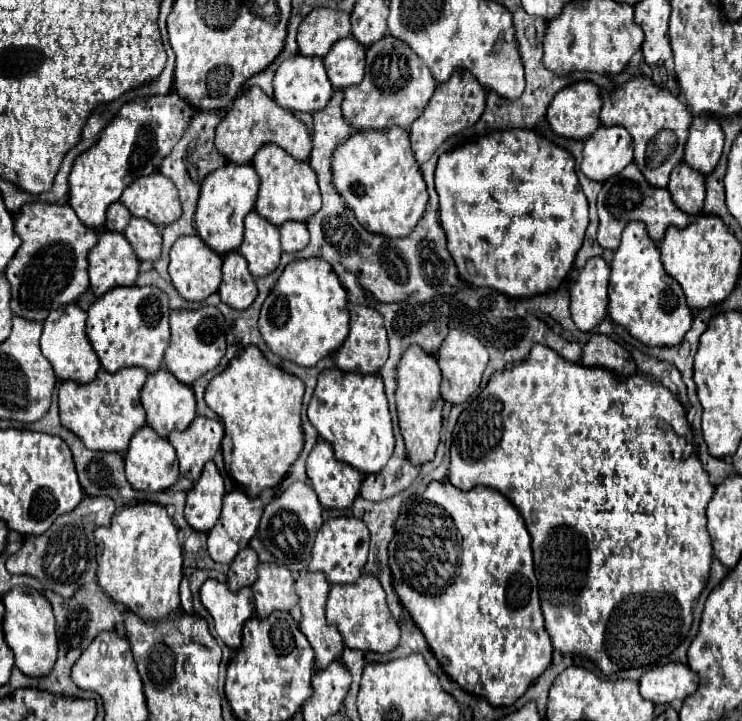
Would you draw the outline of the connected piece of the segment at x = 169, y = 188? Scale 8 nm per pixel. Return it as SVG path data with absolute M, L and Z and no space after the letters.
M161 171L135 179L121 195L121 203L133 217L143 217L155 225L171 225L181 217L179 193Z

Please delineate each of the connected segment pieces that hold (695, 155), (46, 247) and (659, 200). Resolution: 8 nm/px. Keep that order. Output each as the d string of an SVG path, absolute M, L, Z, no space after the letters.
M699 115L693 119L689 129L689 139L685 145L685 163L709 175L723 153L723 131L711 115Z
M25 203L15 217L21 247L5 267L11 283L11 309L15 315L43 321L49 311L75 303L89 289L87 253L97 243L97 231L85 227L69 203Z
M635 163L627 165L619 175L607 179L601 187L601 193L597 197L597 213L599 213L599 233L597 233L597 241L603 249L611 249L615 251L619 247L619 241L621 241L621 233L623 233L623 227L629 223L629 221L643 221L647 225L647 231L649 231L649 237L653 241L661 241L667 227L677 227L677 229L683 229L685 225L689 225L689 215L685 215L683 211L679 211L675 207L675 203L671 201L669 197L669 191L667 189L659 189L659 187L651 187L641 171L637 169Z

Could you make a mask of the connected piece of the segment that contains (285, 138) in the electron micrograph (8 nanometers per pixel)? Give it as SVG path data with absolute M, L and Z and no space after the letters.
M251 87L233 101L231 109L225 113L223 121L219 123L219 127L215 131L215 149L225 159L241 165L241 163L251 163L257 149L267 143L279 145L297 161L307 161L311 155L311 149L313 149L307 127L291 111L279 107L275 103L275 99L267 97L259 87Z

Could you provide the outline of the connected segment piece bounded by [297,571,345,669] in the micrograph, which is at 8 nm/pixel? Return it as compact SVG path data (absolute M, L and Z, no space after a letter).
M301 571L299 579L297 579L297 595L299 595L299 607L301 607L301 631L307 637L307 641L311 643L313 651L315 651L315 663L319 669L329 667L333 661L337 661L341 657L343 651L343 639L341 633L335 625L329 625L325 619L325 603L327 603L327 595L329 595L329 583L325 579L323 573L311 573L311 571Z

